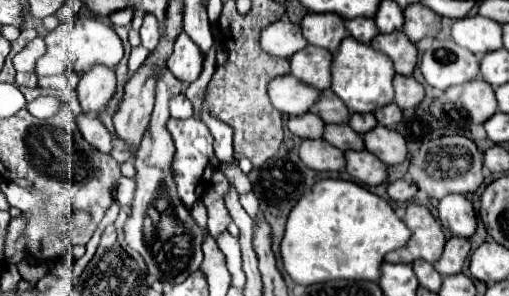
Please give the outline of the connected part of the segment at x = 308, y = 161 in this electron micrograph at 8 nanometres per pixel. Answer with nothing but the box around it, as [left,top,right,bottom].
[299,139,345,171]

